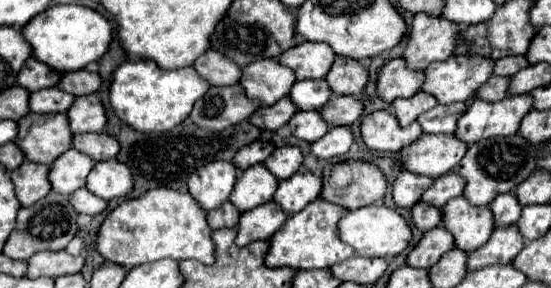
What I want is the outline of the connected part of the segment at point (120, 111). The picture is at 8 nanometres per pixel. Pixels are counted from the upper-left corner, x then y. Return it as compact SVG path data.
M126 60L112 72L108 86L110 108L116 118L136 132L168 132L190 114L194 102L208 92L210 84L194 68L160 70L152 60Z

